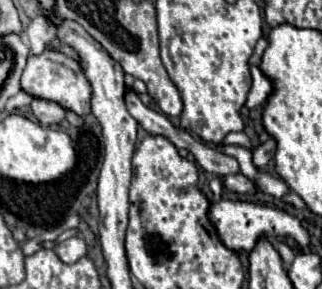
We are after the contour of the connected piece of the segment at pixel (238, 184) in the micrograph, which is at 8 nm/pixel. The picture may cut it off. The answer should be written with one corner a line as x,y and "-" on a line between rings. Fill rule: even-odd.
231,174
225,178
225,188
235,194
255,194
255,186
251,180
247,180
243,174

